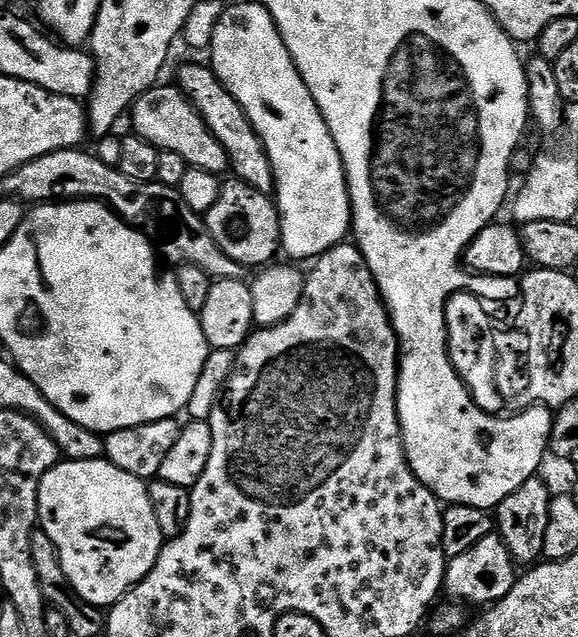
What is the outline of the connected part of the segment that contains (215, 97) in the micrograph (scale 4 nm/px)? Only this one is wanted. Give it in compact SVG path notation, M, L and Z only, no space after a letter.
M206 63L203 64L181 65L177 86L191 99L195 109L203 115L205 122L213 130L215 137L225 146L227 156L231 159L230 171L235 172L234 175L244 184L268 194L274 193L275 170L263 145L263 139L255 133L251 119L247 117L245 110L237 102L237 98L233 98L233 94L229 94L227 87L219 81L214 68Z

